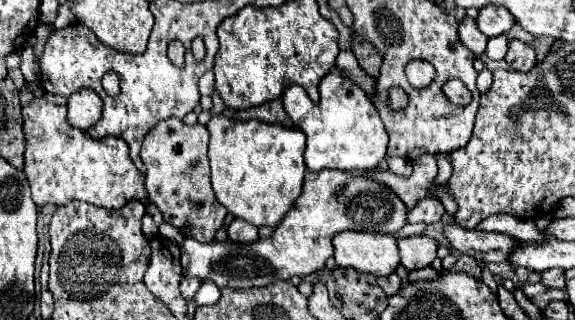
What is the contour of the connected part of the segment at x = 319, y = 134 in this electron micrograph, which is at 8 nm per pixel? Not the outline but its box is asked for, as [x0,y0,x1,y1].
[282,70,388,170]

